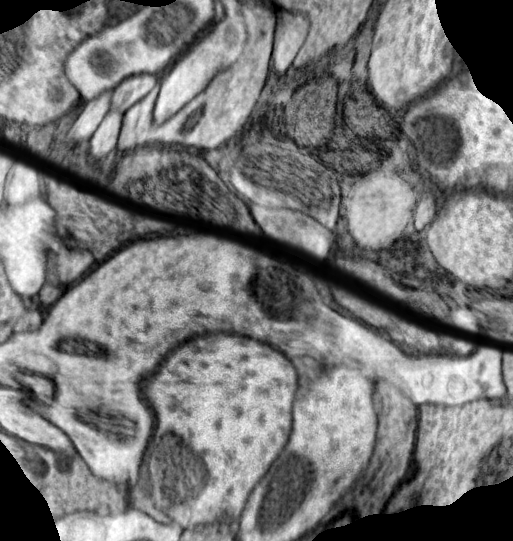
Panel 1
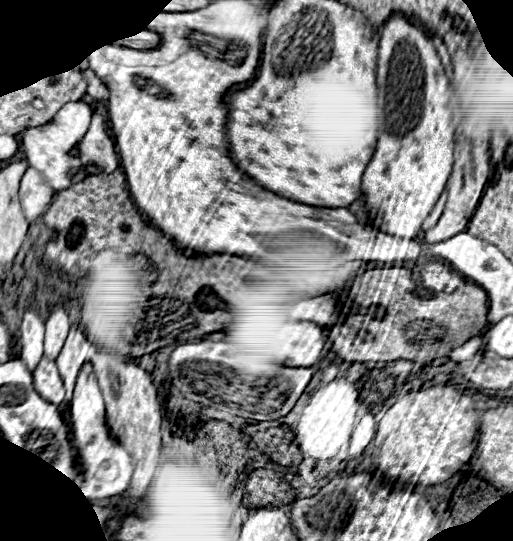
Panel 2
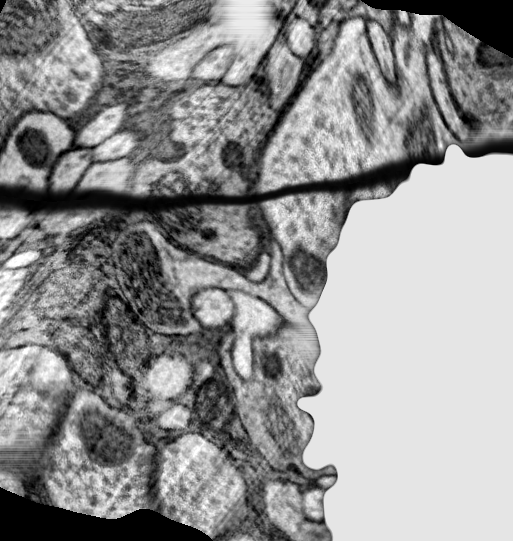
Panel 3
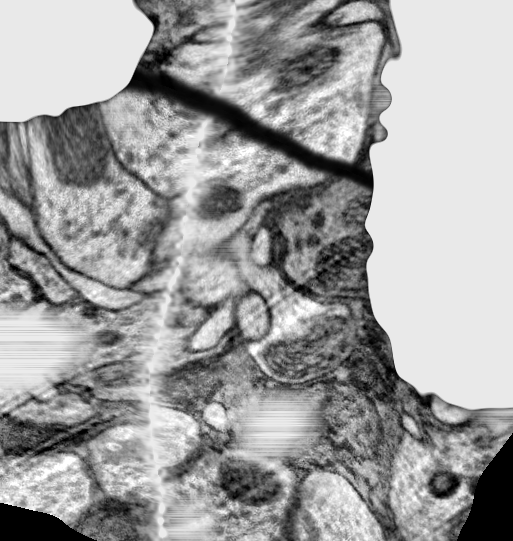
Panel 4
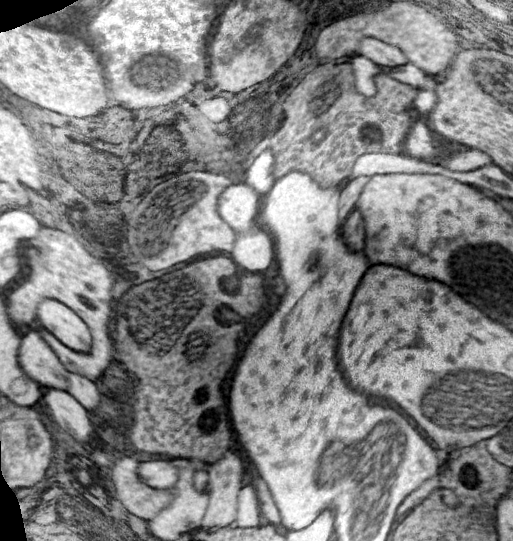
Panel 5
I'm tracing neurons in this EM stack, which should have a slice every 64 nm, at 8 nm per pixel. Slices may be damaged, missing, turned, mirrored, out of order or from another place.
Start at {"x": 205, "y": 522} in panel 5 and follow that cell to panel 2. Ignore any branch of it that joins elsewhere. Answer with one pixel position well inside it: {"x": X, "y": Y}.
{"x": 96, "y": 146}

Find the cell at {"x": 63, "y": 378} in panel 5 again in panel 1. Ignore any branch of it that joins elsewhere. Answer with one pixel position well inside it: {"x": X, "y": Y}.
{"x": 136, "y": 87}

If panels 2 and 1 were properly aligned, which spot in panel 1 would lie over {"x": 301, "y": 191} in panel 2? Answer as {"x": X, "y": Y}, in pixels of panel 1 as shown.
{"x": 247, "y": 352}

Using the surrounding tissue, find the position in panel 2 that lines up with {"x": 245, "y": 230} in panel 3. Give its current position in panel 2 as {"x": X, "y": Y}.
{"x": 213, "y": 264}

